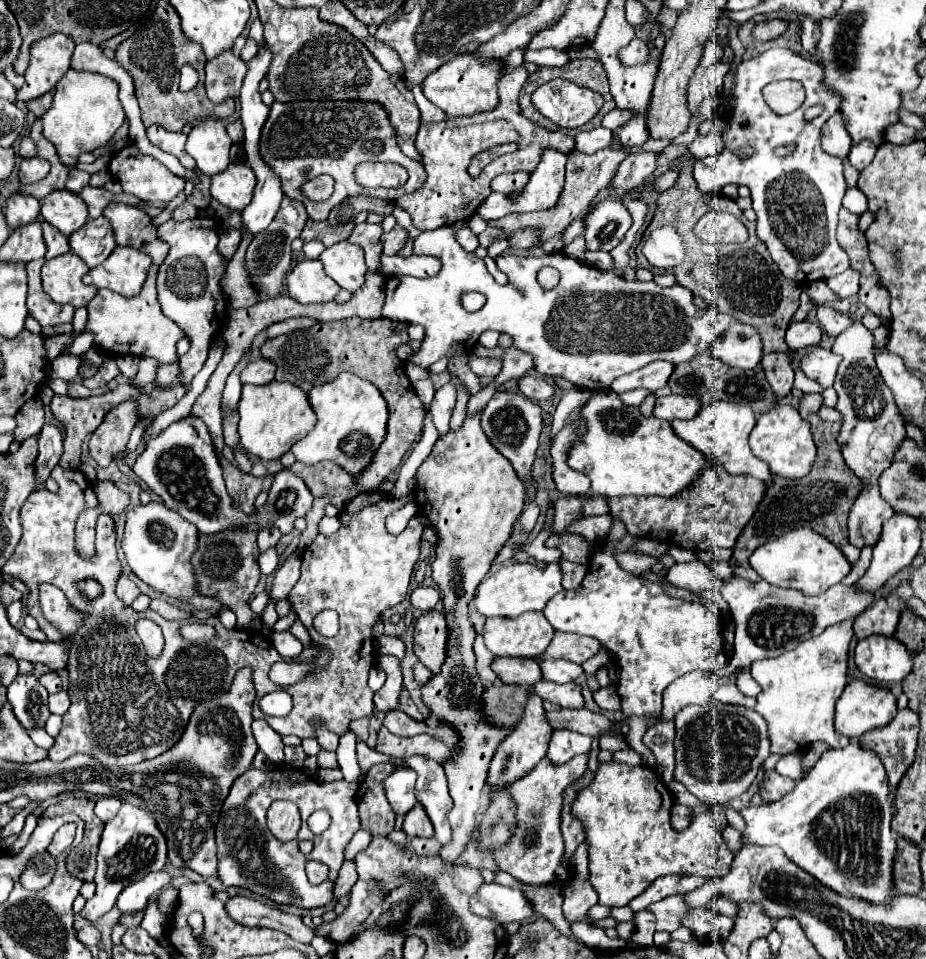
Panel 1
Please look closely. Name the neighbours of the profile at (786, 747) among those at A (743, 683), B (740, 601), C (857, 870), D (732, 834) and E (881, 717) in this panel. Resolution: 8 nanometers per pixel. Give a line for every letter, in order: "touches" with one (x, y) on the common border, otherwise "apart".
A: touches (756, 682)
B: touches (800, 643)
C: touches (842, 748)
D: apart
E: touches (833, 715)

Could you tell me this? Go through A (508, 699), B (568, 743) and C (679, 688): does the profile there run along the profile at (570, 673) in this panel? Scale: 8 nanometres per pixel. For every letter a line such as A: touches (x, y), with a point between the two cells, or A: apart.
A: apart
B: apart
C: apart

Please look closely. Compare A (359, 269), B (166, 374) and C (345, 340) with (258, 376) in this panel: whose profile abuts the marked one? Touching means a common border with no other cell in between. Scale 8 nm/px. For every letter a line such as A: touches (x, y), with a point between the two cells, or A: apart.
A: apart
B: apart
C: touches (273, 363)

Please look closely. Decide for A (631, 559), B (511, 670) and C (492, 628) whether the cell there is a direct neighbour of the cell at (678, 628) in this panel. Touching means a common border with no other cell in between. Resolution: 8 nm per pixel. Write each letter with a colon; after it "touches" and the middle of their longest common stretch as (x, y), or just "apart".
A: touches (621, 566)
B: apart
C: touches (548, 621)

